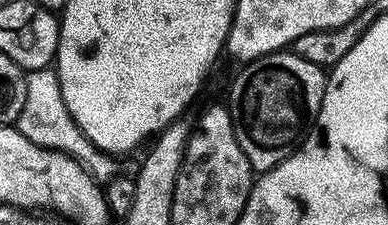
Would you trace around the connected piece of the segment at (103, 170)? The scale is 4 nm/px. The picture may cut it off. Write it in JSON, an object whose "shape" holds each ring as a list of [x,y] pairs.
{"shape":[[[53,68],[29,74],[26,78],[26,86],[28,87],[28,99],[24,103],[24,111],[18,116],[16,122],[16,128],[25,137],[32,139],[32,143],[36,143],[40,147],[55,149],[58,153],[66,153],[69,157],[75,157],[87,171],[99,178],[110,177],[117,171],[119,162],[100,152],[82,134],[80,127],[72,119],[72,115],[64,103],[60,79]]]}

